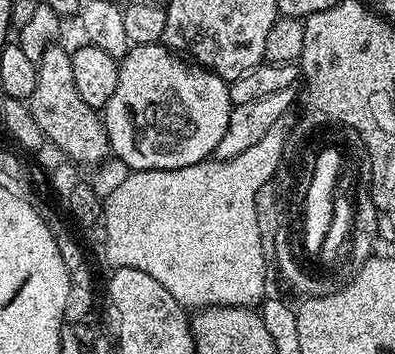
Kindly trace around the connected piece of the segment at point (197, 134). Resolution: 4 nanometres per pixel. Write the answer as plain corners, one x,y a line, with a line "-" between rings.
162,44
131,46
119,61
118,83
104,108
115,159
131,171
175,170
205,162
228,132
232,103
228,83

